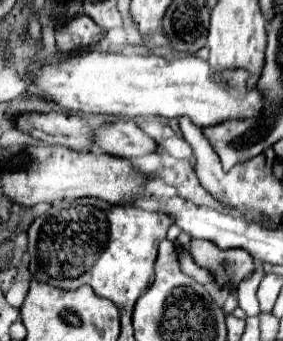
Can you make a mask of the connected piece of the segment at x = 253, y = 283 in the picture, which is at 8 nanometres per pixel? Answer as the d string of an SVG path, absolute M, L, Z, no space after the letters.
M256 263L256 269L252 271L250 277L246 277L246 281L242 285L238 285L238 301L240 301L240 307L246 311L246 315L258 315L260 309L258 309L258 299L256 299L256 289L260 285L264 277L264 269L260 263Z

